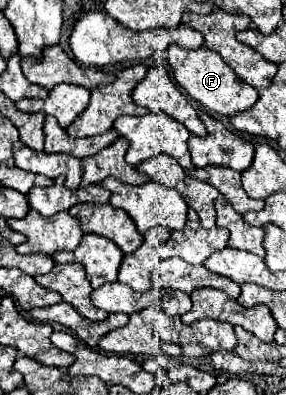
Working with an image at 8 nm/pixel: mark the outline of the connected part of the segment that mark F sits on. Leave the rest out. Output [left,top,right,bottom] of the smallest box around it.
[169,45,259,115]

